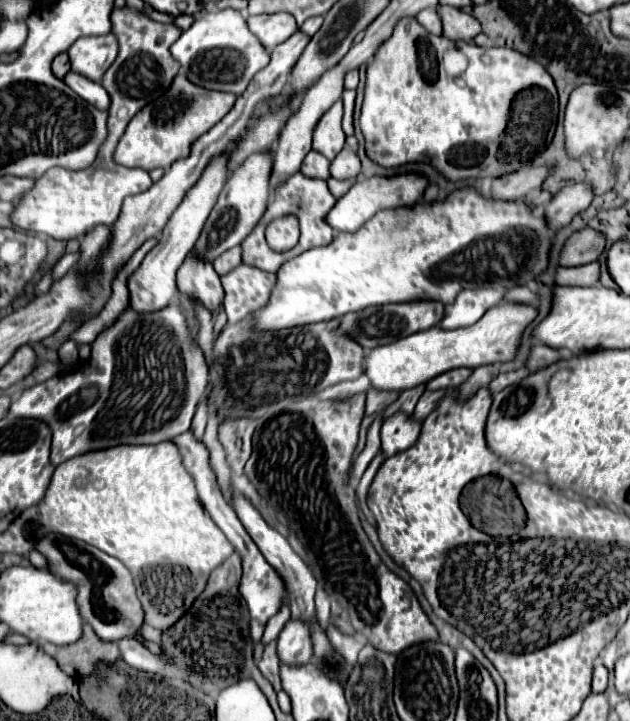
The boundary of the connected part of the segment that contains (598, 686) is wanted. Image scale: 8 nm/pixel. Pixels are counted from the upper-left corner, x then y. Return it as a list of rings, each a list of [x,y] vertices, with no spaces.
[[[597,664],[593,670],[593,692],[601,694],[607,690],[607,680],[609,680],[609,670],[603,664]]]

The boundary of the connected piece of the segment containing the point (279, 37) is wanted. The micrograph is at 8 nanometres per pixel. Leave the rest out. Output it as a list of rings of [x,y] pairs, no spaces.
[[[287,12],[249,16],[247,24],[249,24],[249,30],[261,40],[261,44],[265,44],[269,52],[299,30],[297,22]]]

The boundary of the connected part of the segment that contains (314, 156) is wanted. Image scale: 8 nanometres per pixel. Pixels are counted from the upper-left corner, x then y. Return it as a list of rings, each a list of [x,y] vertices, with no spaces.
[[[311,150],[301,164],[301,172],[311,178],[327,180],[329,178],[329,160],[323,154],[319,154],[317,150]]]

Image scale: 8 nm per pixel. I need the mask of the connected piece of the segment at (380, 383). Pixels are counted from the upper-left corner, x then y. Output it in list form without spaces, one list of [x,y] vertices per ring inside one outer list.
[[[501,302],[487,310],[487,314],[467,328],[443,330],[435,326],[433,330],[421,330],[393,344],[379,346],[367,352],[365,374],[377,390],[407,390],[419,384],[427,384],[431,378],[453,370],[453,368],[479,368],[495,362],[509,362],[515,358],[521,344],[523,330],[535,320],[537,308],[531,304]]]

